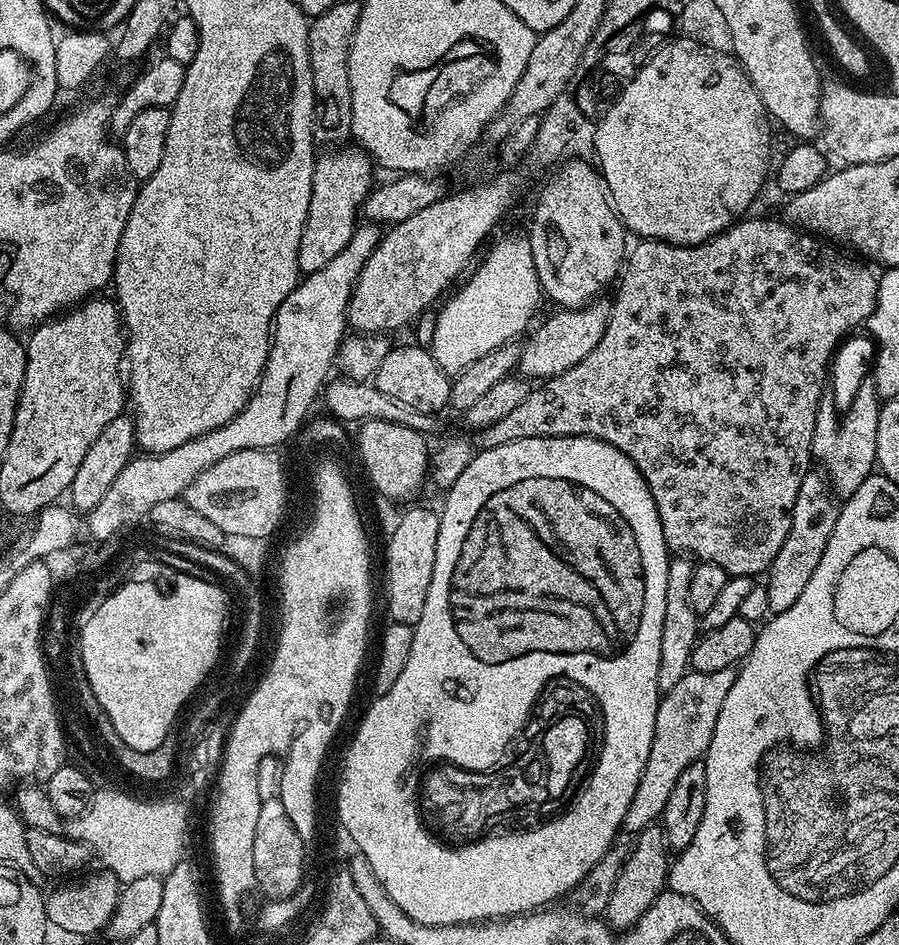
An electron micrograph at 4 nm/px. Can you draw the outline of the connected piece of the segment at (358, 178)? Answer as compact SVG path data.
M340 146L335 150L325 151L328 153L321 155L314 166L310 210L306 214L302 242L298 246L298 266L301 273L322 270L326 262L332 261L338 254L342 254L342 250L346 250L346 242L350 242L357 227L358 213L363 209L364 199L374 187L374 164L368 153L356 146L348 147Z

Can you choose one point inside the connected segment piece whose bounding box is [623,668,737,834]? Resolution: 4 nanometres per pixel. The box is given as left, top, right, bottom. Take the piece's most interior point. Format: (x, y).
(684, 724)

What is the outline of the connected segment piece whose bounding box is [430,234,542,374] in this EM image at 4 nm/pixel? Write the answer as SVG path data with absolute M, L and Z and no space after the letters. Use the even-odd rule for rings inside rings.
M527 235L508 236L486 252L483 253L484 261L480 265L479 263L475 265L476 273L468 281L465 279L443 301L444 309L441 310L440 317L436 320L436 329L432 332L432 344L430 343L432 357L438 362L440 369L449 374L462 371L466 366L470 366L470 362L478 362L482 354L490 354L490 350L502 346L507 340L517 339L521 335L519 332L533 323L532 315L535 314L540 300L542 301L538 270L534 266L534 254L530 250Z

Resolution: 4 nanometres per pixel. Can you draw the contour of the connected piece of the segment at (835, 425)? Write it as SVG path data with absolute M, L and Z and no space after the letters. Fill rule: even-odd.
M861 379L858 394L855 394L851 407L845 409L844 418L838 422L840 415L834 400L833 388L826 384L819 396L818 410L815 412L814 435L811 439L811 454L817 463L822 464L829 487L841 499L848 499L866 478L873 475L877 467L878 418L882 397L876 389L875 379Z

